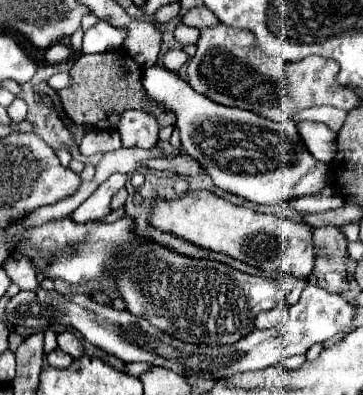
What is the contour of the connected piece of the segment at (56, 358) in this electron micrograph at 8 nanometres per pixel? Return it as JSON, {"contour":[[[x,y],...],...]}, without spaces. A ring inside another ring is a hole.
{"contour":[[[57,348],[57,350],[53,350],[53,352],[47,354],[47,362],[49,362],[51,366],[55,366],[55,368],[67,368],[67,366],[73,362],[73,358]]]}

